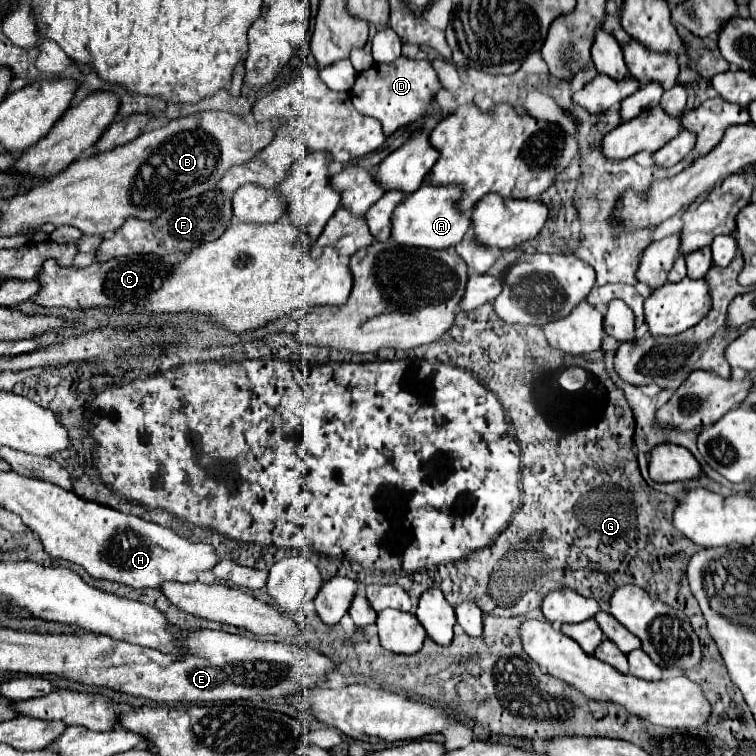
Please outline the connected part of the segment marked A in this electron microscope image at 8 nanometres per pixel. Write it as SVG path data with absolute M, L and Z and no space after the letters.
M422 185L412 195L406 195L404 201L396 207L392 213L392 235L400 245L408 247L426 247L426 249L448 249L462 241L466 231L470 229L470 219L460 213L454 203L460 199L462 189L460 187L434 187L434 185Z

